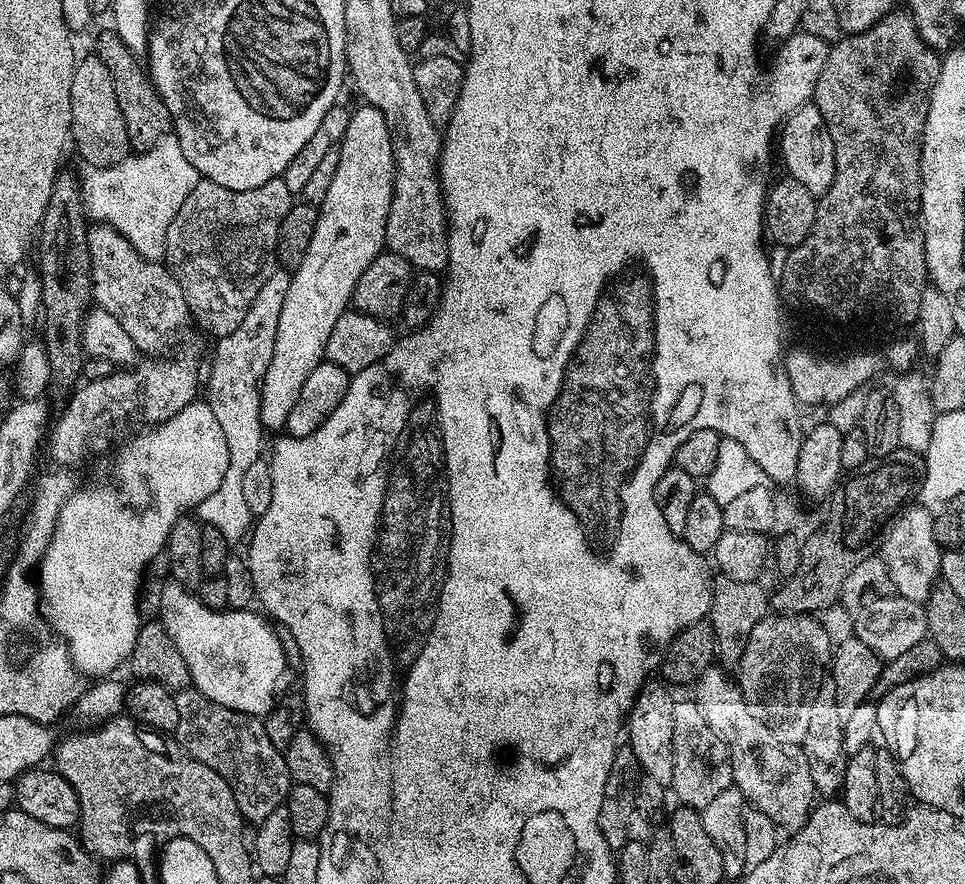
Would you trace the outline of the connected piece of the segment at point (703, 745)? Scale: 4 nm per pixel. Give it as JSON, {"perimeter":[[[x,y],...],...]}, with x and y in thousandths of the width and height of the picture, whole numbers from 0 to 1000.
{"perimeter":[[[720,791],[701,792],[698,799],[698,880],[694,888],[695,899],[701,899],[710,914],[728,916],[748,898],[748,894],[760,890],[759,854],[747,833],[740,830],[727,810]]]}

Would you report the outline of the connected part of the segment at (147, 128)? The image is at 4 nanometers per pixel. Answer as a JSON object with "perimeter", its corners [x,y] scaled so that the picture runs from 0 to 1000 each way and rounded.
{"perimeter":[[[111,34],[99,45],[98,62],[114,79],[114,88],[118,88],[118,106],[122,106],[122,120],[126,120],[126,133],[131,133],[131,152],[133,166],[138,173],[145,173],[163,165],[168,156],[179,153],[178,130],[172,124],[170,113],[162,104],[150,76],[143,69],[142,60],[135,58],[131,48],[118,34]]]}

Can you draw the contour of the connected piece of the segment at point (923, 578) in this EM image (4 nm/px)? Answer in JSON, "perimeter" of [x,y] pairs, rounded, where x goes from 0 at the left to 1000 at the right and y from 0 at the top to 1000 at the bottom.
{"perimeter":[[[953,570],[942,572],[931,583],[926,602],[918,615],[918,631],[922,638],[919,653],[928,664],[930,675],[958,681],[972,661],[976,621],[967,603],[967,590],[967,580]]]}

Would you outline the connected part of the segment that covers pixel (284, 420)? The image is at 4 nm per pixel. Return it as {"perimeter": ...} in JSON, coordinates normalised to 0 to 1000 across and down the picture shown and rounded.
{"perimeter":[[[373,120],[361,133],[359,152],[351,164],[350,193],[346,197],[346,207],[338,224],[330,232],[330,256],[325,256],[325,269],[321,269],[321,283],[317,283],[317,292],[313,292],[313,301],[303,309],[303,318],[296,328],[296,342],[292,342],[292,355],[288,355],[288,382],[284,387],[284,405],[280,405],[280,414],[276,414],[274,429],[269,431],[269,475],[275,485],[293,485],[298,479],[301,464],[305,464],[305,455],[309,455],[309,446],[317,428],[321,428],[321,419],[337,406],[338,387],[342,387],[342,373],[346,373],[346,364],[355,353],[362,352],[367,324],[371,324],[371,314],[399,284],[400,247],[404,242],[406,212],[410,200],[410,184],[406,173],[406,153],[400,143],[400,133],[391,122]]]}

